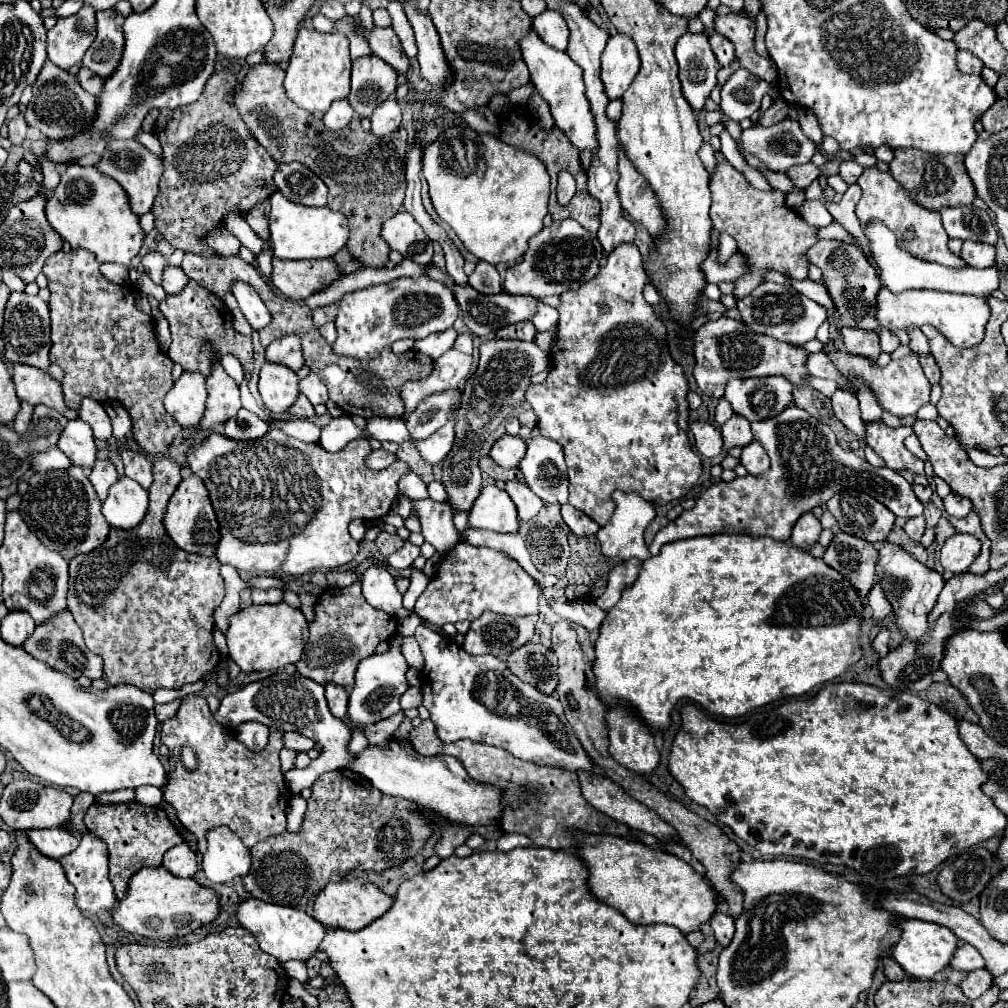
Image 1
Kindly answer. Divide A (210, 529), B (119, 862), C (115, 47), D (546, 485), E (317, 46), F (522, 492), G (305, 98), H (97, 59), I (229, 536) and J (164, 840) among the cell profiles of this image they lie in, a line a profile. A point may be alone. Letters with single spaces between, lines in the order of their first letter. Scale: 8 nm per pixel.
A
B J
C H
D
E G
F
I

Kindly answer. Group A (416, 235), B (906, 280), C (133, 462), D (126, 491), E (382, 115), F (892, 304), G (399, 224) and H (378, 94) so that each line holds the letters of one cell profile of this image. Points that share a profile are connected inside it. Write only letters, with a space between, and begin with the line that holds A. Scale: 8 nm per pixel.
A G
B
C
D
E
F
H

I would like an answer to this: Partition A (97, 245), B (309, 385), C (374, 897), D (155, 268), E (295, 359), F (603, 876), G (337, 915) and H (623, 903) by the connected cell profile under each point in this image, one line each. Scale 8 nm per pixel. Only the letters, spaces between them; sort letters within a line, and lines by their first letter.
A
B
C G
D
E
F H

